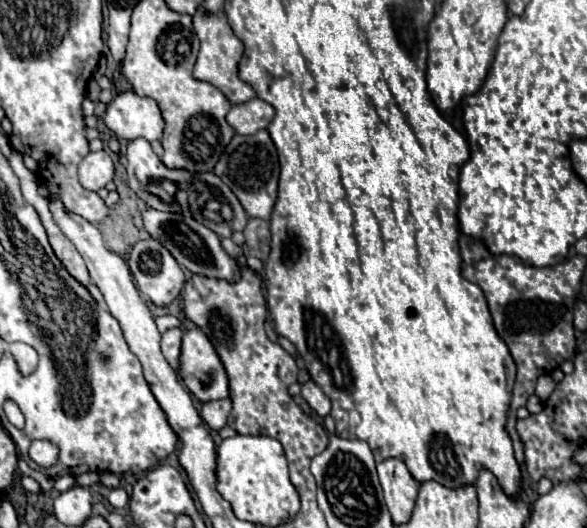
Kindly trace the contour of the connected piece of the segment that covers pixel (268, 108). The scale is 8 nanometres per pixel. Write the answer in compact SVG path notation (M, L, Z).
M253 98L249 102L231 106L227 114L227 122L235 128L237 134L249 136L253 132L267 128L273 116L275 116L275 108L271 104L267 104L261 98Z

